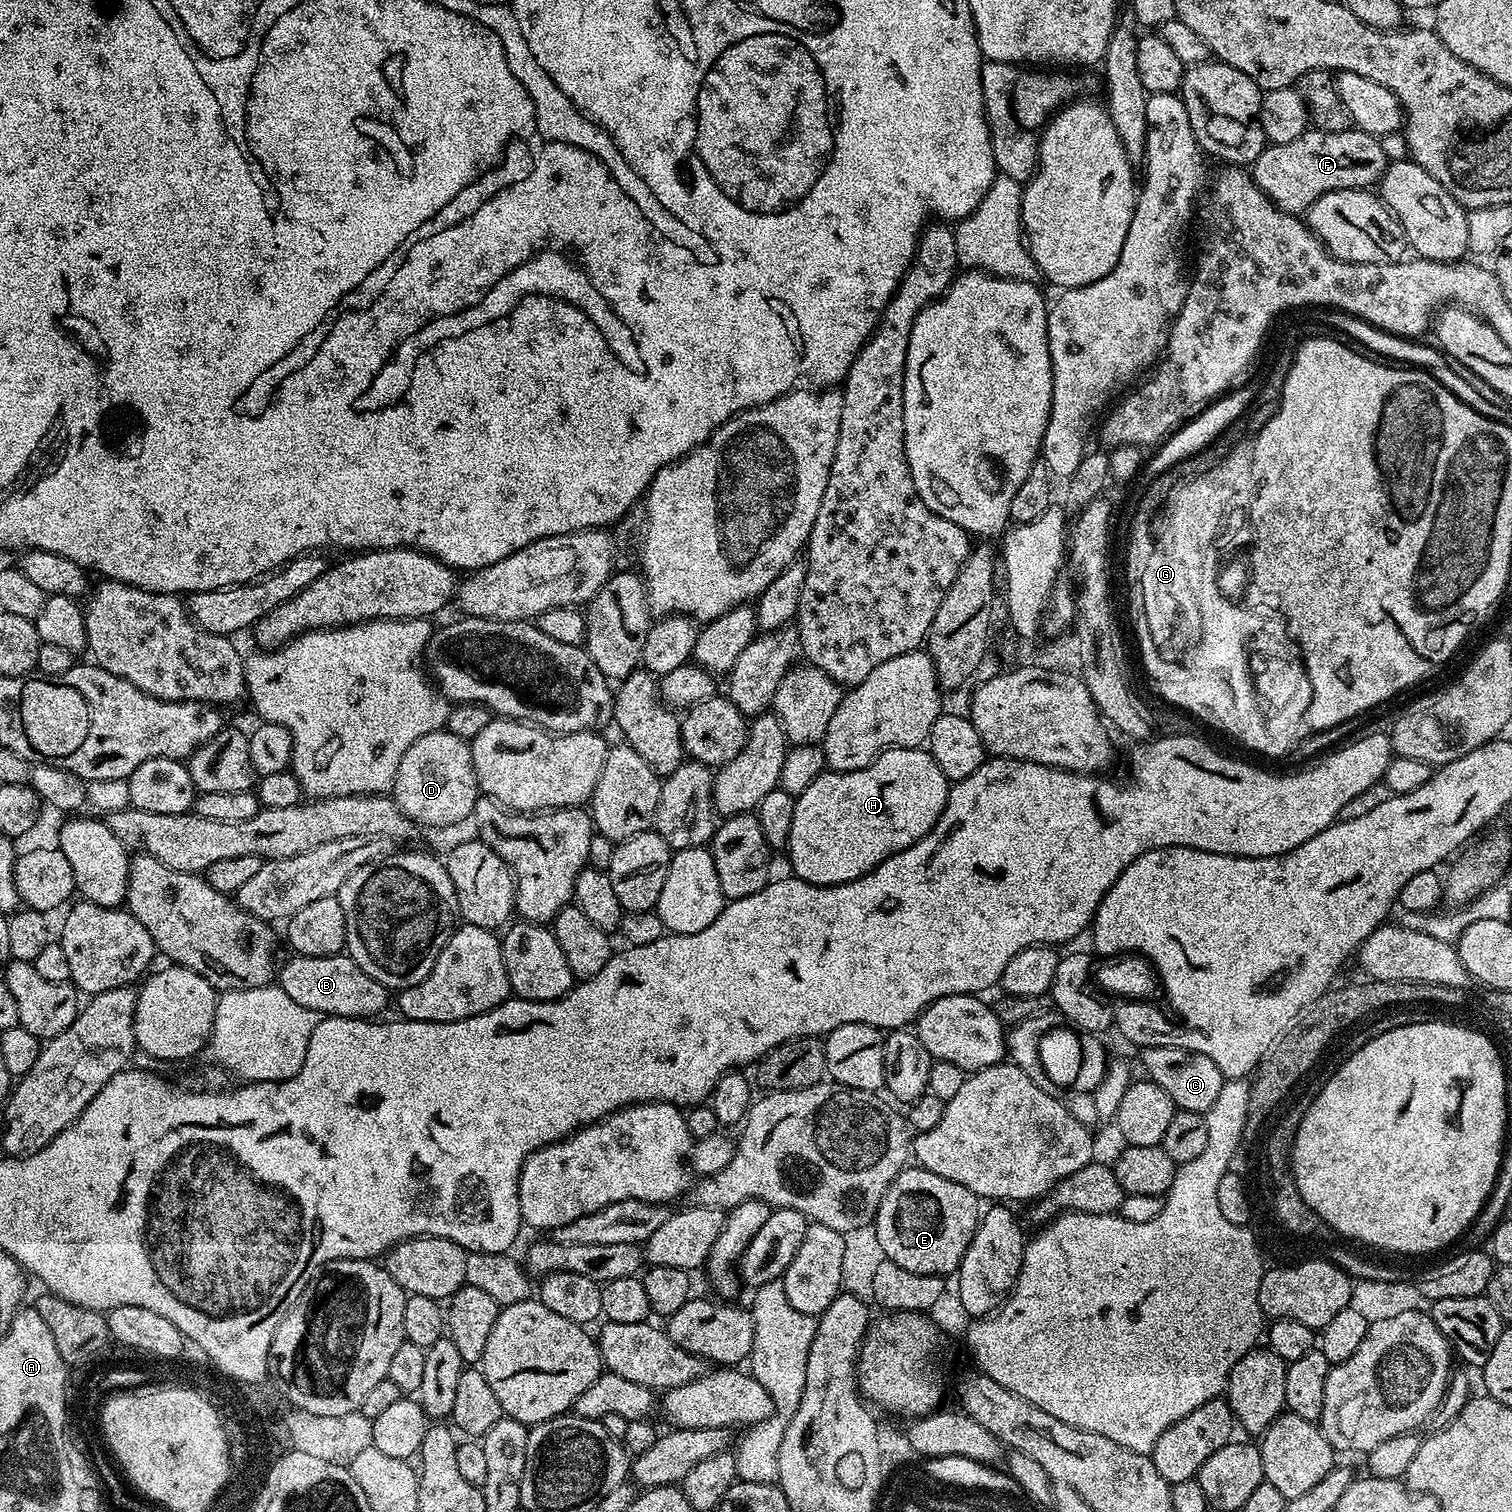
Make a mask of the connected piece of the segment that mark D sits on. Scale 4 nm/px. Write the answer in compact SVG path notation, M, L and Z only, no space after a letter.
M447 730L422 734L406 754L402 754L402 762L398 762L398 774L394 778L390 795L396 804L417 824L428 828L448 828L451 824L460 824L471 817L478 799L476 775L472 765L472 745L467 740L450 734Z

